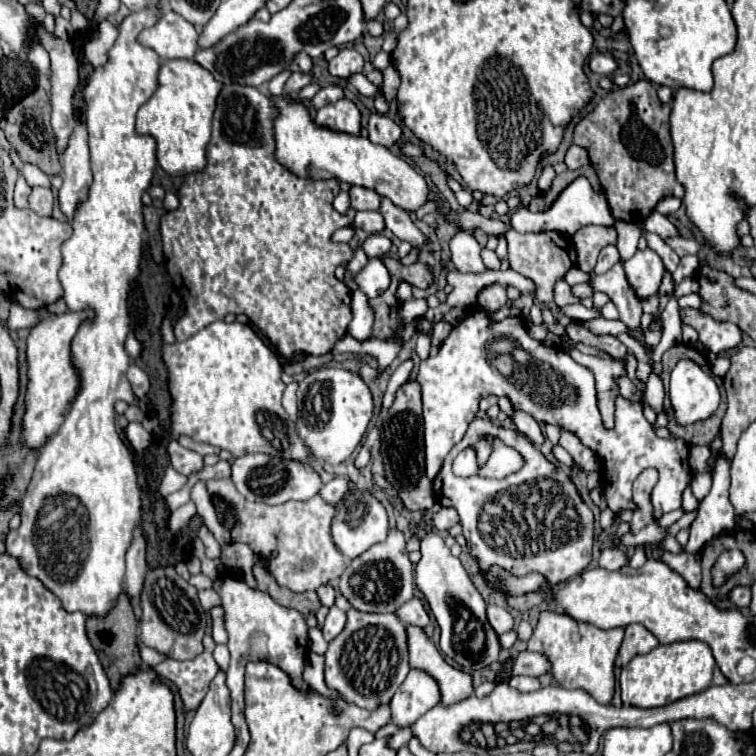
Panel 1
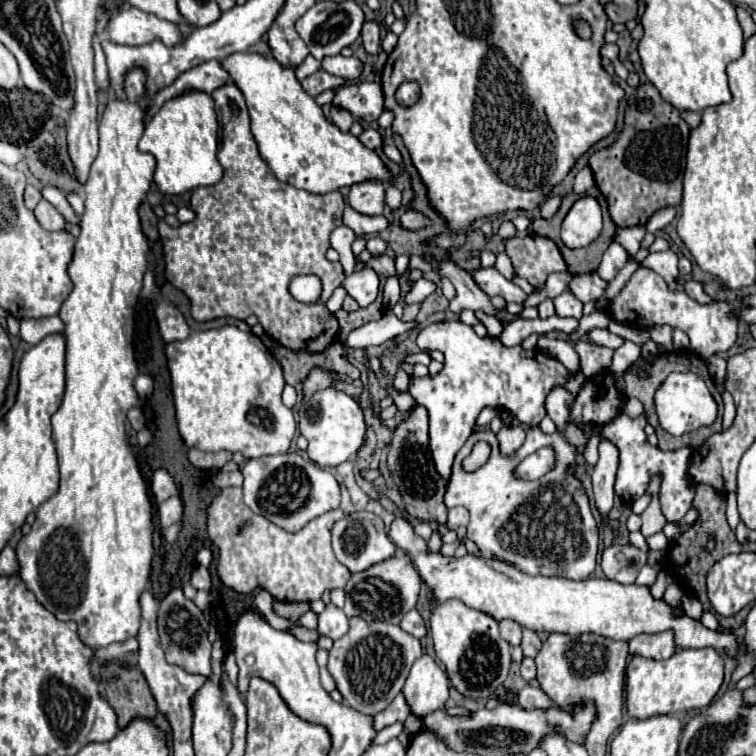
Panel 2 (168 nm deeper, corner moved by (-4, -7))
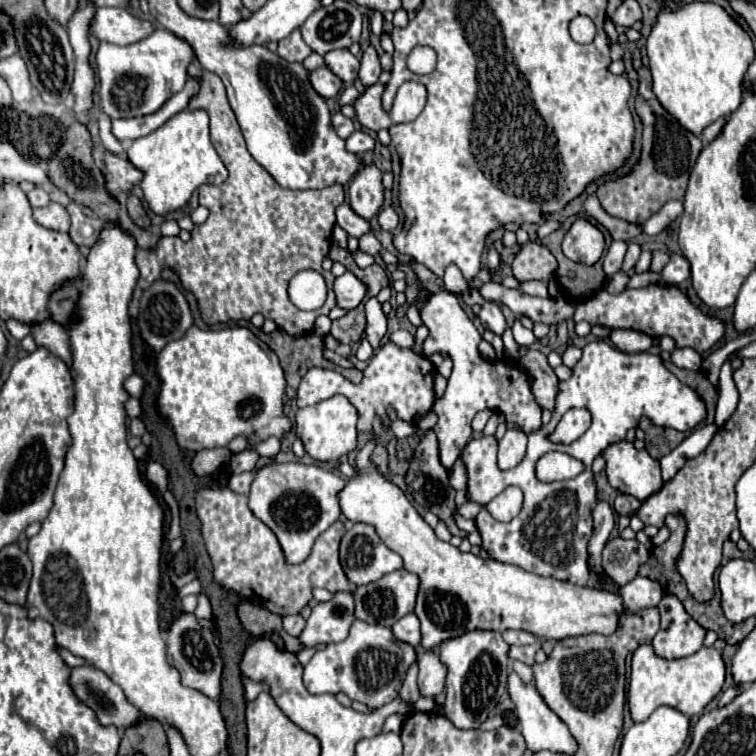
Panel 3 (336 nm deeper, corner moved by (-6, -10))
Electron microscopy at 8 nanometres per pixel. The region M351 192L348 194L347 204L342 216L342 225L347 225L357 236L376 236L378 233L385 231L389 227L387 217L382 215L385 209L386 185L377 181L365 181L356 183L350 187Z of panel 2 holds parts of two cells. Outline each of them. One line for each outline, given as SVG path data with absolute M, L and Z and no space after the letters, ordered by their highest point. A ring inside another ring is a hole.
M377 181L356 183L350 187L347 203L362 215L381 215L385 209L386 185Z
M348 203L344 209L342 219L342 225L347 225L357 236L376 236L378 233L385 231L390 225L385 215L362 215L352 209Z

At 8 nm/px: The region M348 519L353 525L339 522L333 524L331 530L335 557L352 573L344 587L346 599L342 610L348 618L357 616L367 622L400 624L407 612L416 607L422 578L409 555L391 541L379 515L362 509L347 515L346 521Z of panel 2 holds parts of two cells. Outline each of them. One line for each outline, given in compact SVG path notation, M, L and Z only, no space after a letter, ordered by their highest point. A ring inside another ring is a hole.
M362 509L347 515L346 521L348 519L353 525L341 525L345 522L333 524L331 538L337 561L345 565L351 573L365 571L373 564L385 561L395 555L398 548L391 541L387 529L385 529L385 523L379 515L372 513L369 509Z
M397 550L393 557L375 563L365 571L351 574L344 587L346 599L342 610L348 618L357 616L367 622L400 624L407 612L416 607L421 582L422 578L409 555Z

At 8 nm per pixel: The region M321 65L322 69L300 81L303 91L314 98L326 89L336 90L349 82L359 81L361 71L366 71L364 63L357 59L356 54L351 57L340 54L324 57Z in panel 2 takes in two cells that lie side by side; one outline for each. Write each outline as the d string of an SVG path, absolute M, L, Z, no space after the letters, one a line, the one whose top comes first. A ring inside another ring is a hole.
M337 54L330 57L324 57L321 60L321 65L324 71L327 71L330 75L336 75L337 77L343 77L343 79L349 82L359 81L361 77L361 71L365 73L365 65L357 59L356 54L348 57Z
M319 69L316 73L312 73L305 79L300 81L301 87L305 93L308 93L311 97L317 97L326 89L336 90L342 85L349 83L348 80L343 79L343 77L337 77L336 75L330 75L324 69Z

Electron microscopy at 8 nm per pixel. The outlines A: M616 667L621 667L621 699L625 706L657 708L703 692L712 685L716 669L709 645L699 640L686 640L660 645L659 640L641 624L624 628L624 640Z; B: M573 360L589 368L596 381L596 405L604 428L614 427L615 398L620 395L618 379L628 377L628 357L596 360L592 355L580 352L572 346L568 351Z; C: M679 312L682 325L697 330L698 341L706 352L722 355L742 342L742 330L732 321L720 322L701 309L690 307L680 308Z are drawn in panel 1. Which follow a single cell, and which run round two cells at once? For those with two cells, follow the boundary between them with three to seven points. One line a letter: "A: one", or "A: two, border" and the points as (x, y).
A: two, border (660, 645), (646, 653), (635, 655), (621, 667)
B: one
C: one

